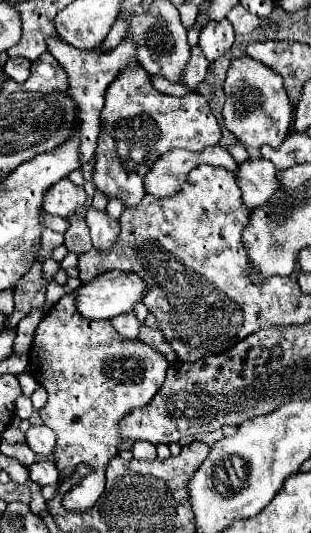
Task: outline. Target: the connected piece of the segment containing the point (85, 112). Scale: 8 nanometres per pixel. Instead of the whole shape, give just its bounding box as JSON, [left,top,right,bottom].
[46,37,138,163]

